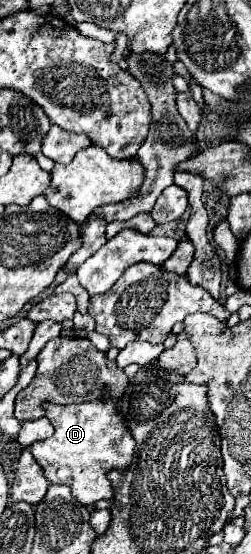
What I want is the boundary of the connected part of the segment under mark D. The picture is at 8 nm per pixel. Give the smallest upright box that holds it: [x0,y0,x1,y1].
[29,398,135,506]

